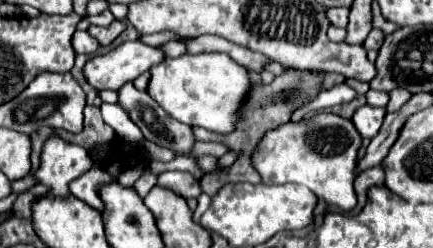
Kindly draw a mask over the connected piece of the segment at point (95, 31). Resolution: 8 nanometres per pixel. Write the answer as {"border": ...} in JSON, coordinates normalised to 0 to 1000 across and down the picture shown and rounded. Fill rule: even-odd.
{"border":[[[266,81],[266,89],[261,89],[256,105],[247,105],[247,113],[210,105],[210,113],[206,113],[206,137],[210,137],[215,153],[224,153],[224,169],[229,169],[233,185],[252,185],[284,121],[289,121],[289,97],[275,89],[275,81]]]}

